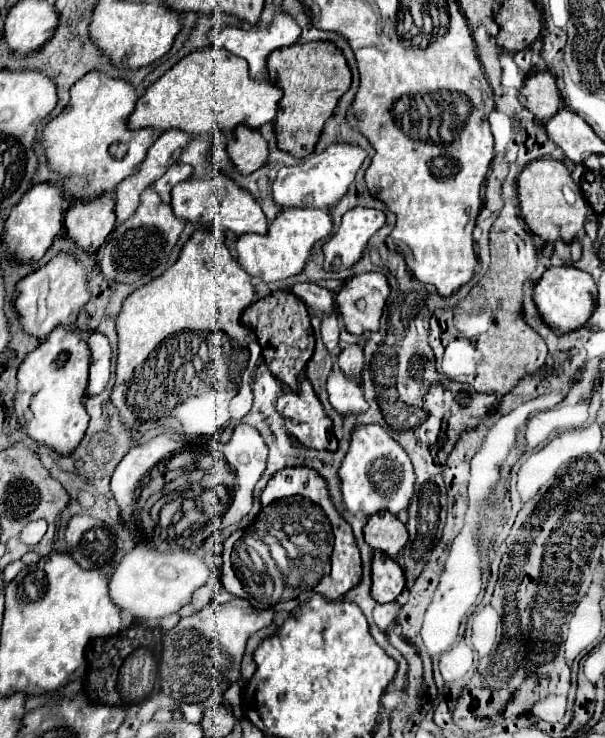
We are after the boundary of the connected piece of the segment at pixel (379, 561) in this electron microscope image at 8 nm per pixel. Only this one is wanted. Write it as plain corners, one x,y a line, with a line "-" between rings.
374,552
372,558
372,588
370,594
378,604
394,602
398,594
404,590
404,572
402,568
390,560
386,554

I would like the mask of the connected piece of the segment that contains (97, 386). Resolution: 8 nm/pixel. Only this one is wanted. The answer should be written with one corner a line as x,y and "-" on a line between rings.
90,332
88,336
90,346
90,380
88,380
88,394
100,394
106,388
110,376
110,344
108,338
100,332

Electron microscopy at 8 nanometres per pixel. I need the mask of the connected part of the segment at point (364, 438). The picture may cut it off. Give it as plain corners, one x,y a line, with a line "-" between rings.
366,424
354,428
350,448
338,468
338,478
340,478
344,508
352,514
364,514
364,516
378,514
380,510
386,510
396,516
400,510
406,510
414,494
414,482
416,482
408,454
378,424

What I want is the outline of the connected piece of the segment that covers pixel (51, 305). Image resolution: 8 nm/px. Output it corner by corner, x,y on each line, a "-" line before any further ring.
68,254
54,256
46,266
28,274
16,284
16,314
18,322
30,336
44,340
56,326
72,326
80,308
90,300
86,288
86,270

